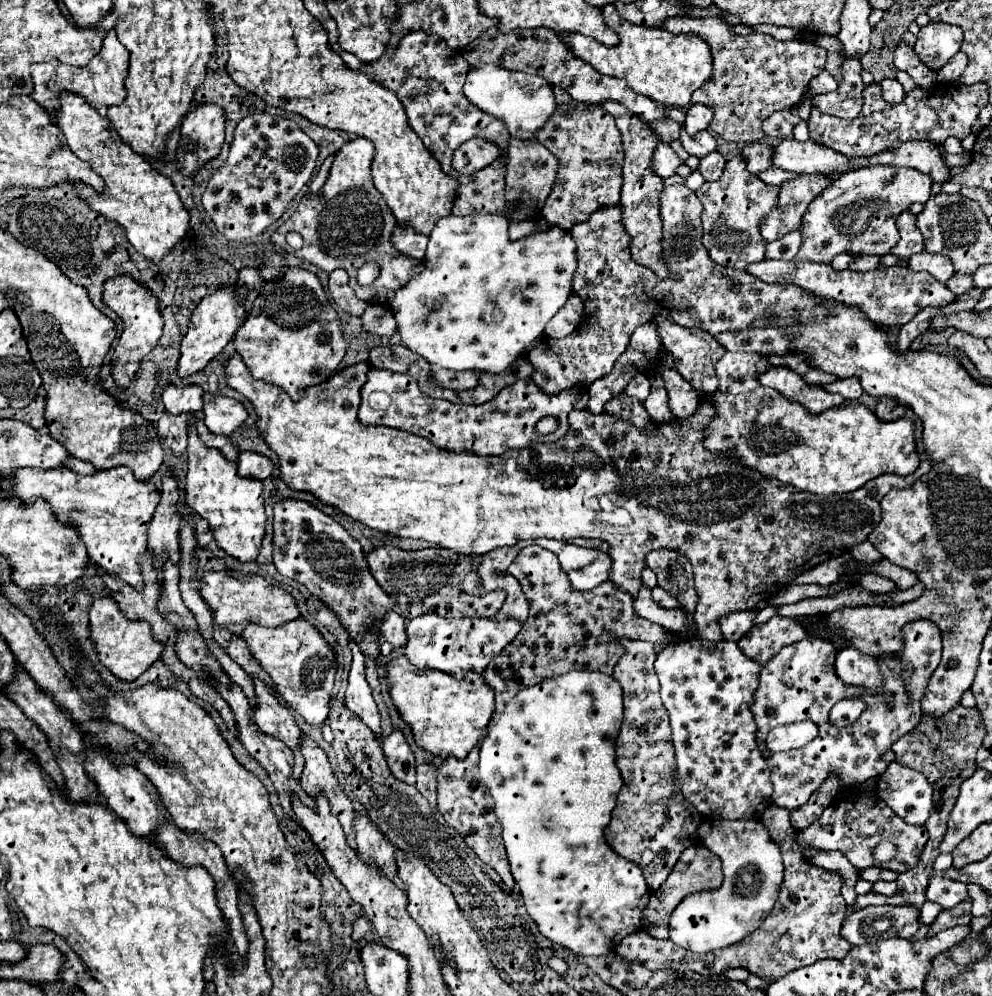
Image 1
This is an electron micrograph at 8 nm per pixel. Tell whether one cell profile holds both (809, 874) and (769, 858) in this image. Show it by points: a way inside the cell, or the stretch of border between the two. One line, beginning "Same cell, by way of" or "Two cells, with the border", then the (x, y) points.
Two cells, with the border (761, 820), (764, 826), (771, 832), (771, 837), (778, 843), (784, 865), (783, 884), (779, 893), (779, 900), (776, 902), (775, 909), (768, 916)

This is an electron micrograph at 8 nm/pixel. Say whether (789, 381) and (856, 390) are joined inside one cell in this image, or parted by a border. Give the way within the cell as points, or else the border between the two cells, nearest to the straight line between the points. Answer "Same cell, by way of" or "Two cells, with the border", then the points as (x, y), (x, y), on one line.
Two cells, with the border (824, 386), (824, 388), (828, 392), (841, 394), (845, 398), (845, 401)

